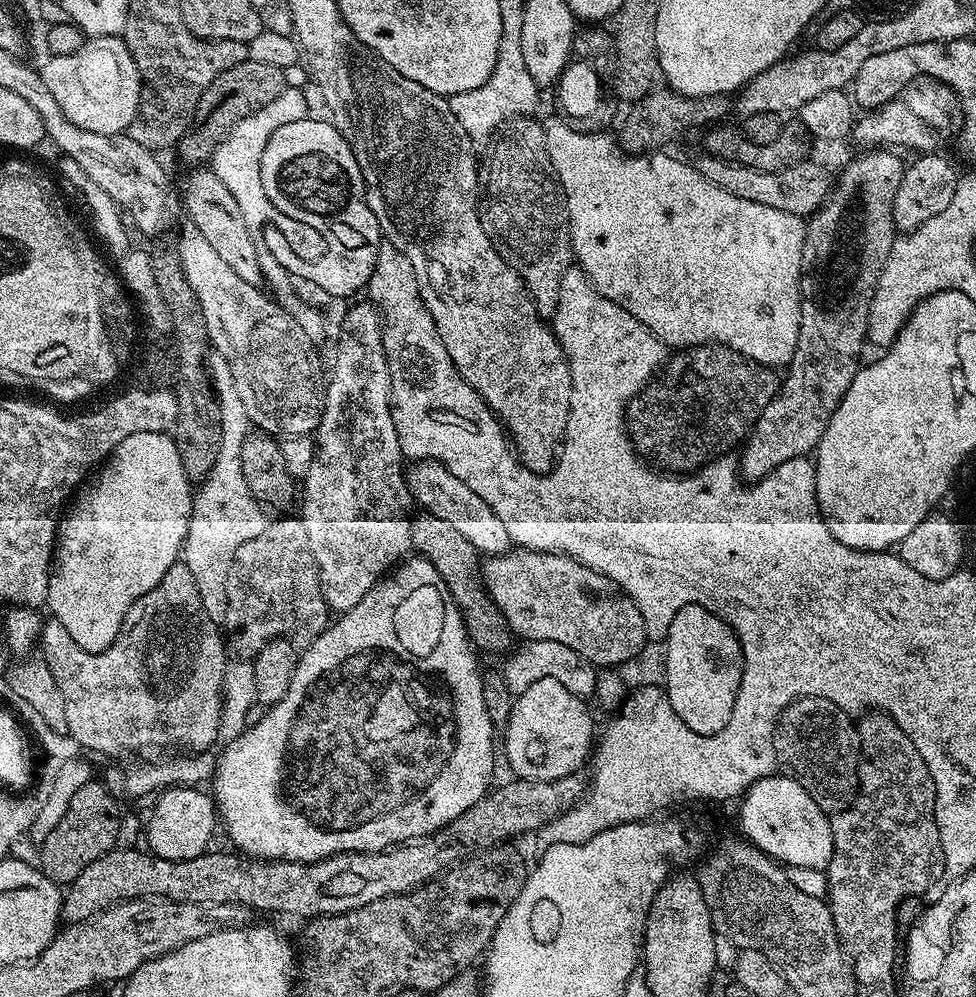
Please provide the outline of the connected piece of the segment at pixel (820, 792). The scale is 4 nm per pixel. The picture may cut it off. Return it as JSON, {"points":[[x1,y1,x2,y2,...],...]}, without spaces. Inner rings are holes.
{"points":[[811,696,795,700,793,704,786,706,776,724,777,765,798,781,818,802,820,809,829,814,843,812,855,800,860,786,860,729,857,721,852,721,851,718,853,719,845,709,834,702]]}

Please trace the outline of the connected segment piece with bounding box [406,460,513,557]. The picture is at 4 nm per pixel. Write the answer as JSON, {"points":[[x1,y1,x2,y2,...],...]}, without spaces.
{"points":[[422,460,411,467,406,472,408,489,413,501,421,504,419,507,423,511,450,522,450,526,457,528,462,538,466,538,466,542,473,544,477,552,485,557,499,556,513,547,510,534,506,526,502,526,498,514,494,514,494,510,490,510,490,506,486,506,486,502,482,502,482,498,478,498,478,494,474,494,466,482,462,482,462,478,454,478,454,474,450,474,450,470,446,470,446,466,437,460]]}

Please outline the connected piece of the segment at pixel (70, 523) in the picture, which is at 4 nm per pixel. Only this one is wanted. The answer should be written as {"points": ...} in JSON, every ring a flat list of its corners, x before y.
{"points":[[143,432,122,438,95,475,71,497,56,530,46,608,52,611,51,619,66,626,66,634,82,650,101,652,111,646,118,638,130,606,150,594,166,578,166,570,181,559,193,499,194,488,182,466,176,441,166,432]]}

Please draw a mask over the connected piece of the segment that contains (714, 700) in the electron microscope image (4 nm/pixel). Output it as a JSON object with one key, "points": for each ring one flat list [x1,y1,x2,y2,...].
{"points":[[687,604,670,622,664,656,663,683,668,684,666,703,673,717,694,734,718,734,734,714,734,698,742,682,744,652,735,628,708,608]]}

